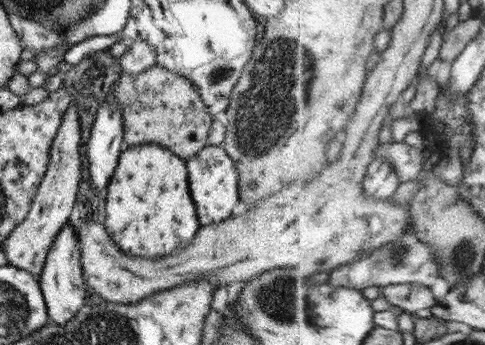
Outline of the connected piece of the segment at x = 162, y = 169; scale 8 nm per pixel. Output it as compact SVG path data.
M144 144L131 147L119 155L119 163L115 173L107 185L105 197L105 231L111 235L111 241L119 245L119 251L125 255L135 255L147 258L159 258L179 251L195 237L200 223L195 215L195 206L188 188L187 171L185 162L175 157L166 148Z

